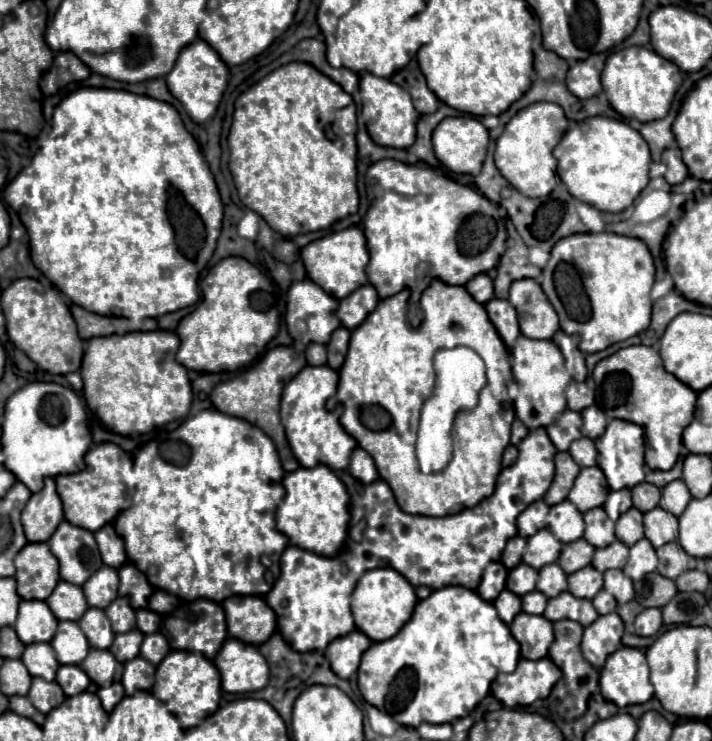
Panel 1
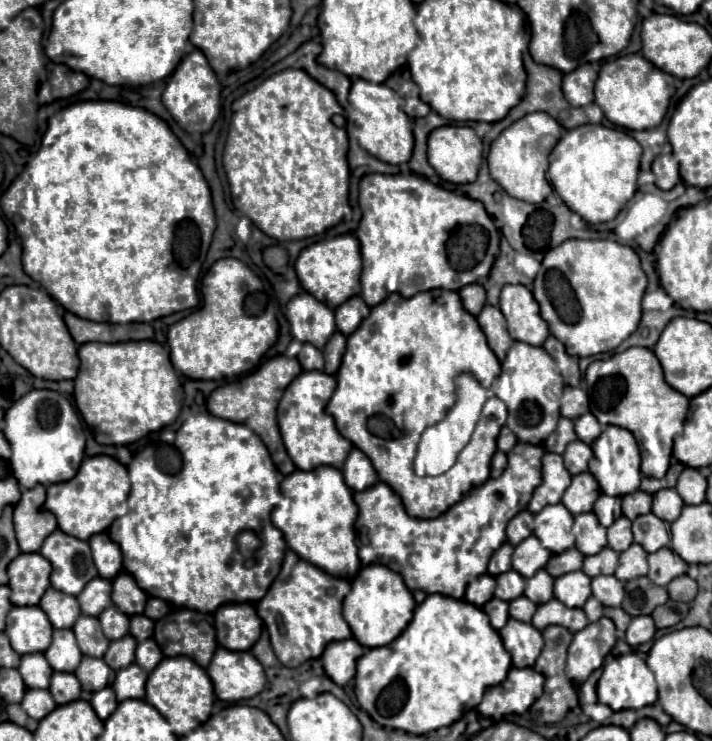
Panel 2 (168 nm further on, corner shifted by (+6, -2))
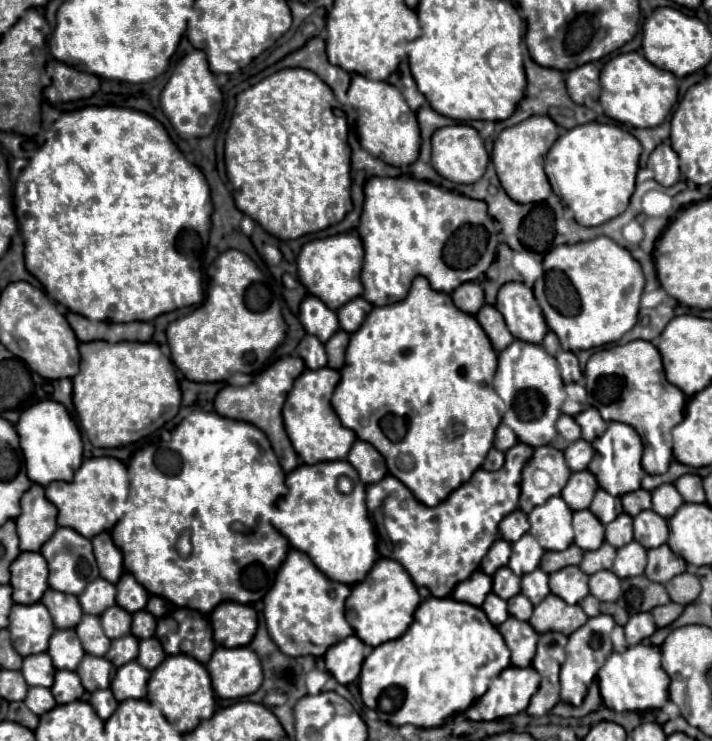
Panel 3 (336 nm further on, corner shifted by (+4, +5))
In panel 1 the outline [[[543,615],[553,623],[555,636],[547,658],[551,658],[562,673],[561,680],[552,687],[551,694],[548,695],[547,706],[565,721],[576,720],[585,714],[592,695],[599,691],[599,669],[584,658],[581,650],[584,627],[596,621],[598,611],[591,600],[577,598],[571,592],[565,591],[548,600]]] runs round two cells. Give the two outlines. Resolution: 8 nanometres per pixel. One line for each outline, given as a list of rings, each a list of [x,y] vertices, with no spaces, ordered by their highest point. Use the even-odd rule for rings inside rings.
[[[565,591],[548,600],[543,615],[552,623],[567,619],[579,622],[582,627],[587,627],[596,621],[598,611],[591,600],[577,598],[571,592]]]
[[[567,619],[557,620],[553,623],[553,630],[555,639],[550,646],[547,658],[551,658],[552,662],[560,668],[562,677],[552,687],[551,694],[546,700],[547,706],[565,721],[576,720],[585,714],[592,695],[599,691],[599,669],[592,666],[582,655],[581,640],[584,627],[579,622]]]

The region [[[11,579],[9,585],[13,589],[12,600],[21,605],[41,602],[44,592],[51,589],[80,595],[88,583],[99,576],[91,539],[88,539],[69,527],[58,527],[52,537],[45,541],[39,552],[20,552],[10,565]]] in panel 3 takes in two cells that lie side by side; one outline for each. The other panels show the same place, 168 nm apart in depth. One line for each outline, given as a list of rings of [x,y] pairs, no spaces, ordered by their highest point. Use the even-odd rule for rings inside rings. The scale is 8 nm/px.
[[[69,527],[56,528],[56,532],[52,534],[48,541],[45,541],[39,552],[48,562],[48,584],[51,589],[78,596],[84,592],[88,583],[95,581],[99,576],[99,566],[97,566],[93,553],[91,539],[80,535],[74,529],[69,529]]]
[[[20,552],[16,560],[12,561],[9,570],[12,600],[21,605],[41,602],[44,592],[49,589],[48,562],[44,560],[41,552]]]

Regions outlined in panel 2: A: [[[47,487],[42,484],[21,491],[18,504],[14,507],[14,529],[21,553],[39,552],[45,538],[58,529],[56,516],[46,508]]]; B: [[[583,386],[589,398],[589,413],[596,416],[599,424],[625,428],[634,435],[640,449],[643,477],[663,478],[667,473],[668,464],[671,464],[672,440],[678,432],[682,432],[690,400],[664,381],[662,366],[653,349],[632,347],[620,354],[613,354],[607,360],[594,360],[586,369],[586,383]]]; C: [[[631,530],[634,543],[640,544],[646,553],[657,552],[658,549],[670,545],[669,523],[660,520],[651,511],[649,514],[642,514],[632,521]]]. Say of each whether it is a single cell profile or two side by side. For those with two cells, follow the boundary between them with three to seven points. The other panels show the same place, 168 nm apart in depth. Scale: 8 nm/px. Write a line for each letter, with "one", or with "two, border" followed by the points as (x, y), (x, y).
A: one
B: one
C: one

